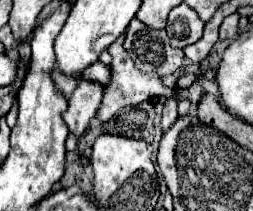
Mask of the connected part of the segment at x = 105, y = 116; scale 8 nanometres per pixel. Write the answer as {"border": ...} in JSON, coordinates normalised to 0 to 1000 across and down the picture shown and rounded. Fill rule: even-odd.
{"border":[[[486,171],[470,190],[455,190],[439,218],[431,218],[431,246],[447,265],[447,294],[439,294],[439,332],[447,332],[447,360],[439,360],[439,389],[415,408],[415,455],[407,455],[407,493],[383,531],[383,559],[391,569],[431,569],[447,540],[462,540],[478,512],[494,502],[542,502],[549,483],[565,474],[597,474],[597,464],[692,464],[700,483],[715,474],[755,474],[755,493],[771,493],[771,464],[779,464],[779,389],[755,408],[755,417],[676,417],[660,427],[652,398],[636,389],[636,370],[621,351],[565,351],[549,341],[534,313],[526,313],[526,284],[502,265],[494,227],[486,227]]]}

